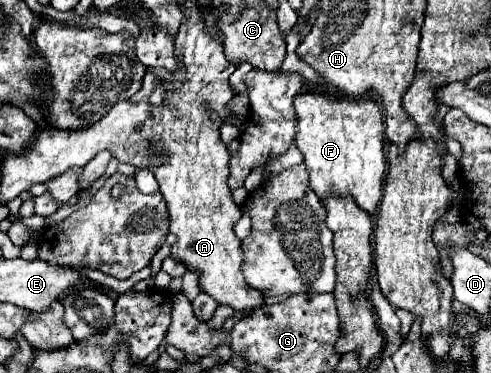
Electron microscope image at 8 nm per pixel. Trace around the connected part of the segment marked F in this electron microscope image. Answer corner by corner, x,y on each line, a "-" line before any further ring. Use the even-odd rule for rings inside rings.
305,91
295,97
297,111
297,135
295,145
303,153
307,171
309,171
309,187
317,193
319,199
327,195
335,197
353,197
355,203
365,213
375,213
381,195
383,195
383,175
385,175
385,153
383,153
383,115
379,115
379,107
371,103
371,99
343,99
335,95
327,95
325,91

